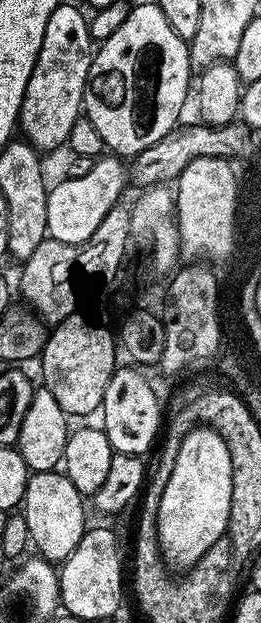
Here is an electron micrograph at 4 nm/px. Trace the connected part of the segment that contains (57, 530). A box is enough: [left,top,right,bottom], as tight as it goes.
[20,471,88,566]

